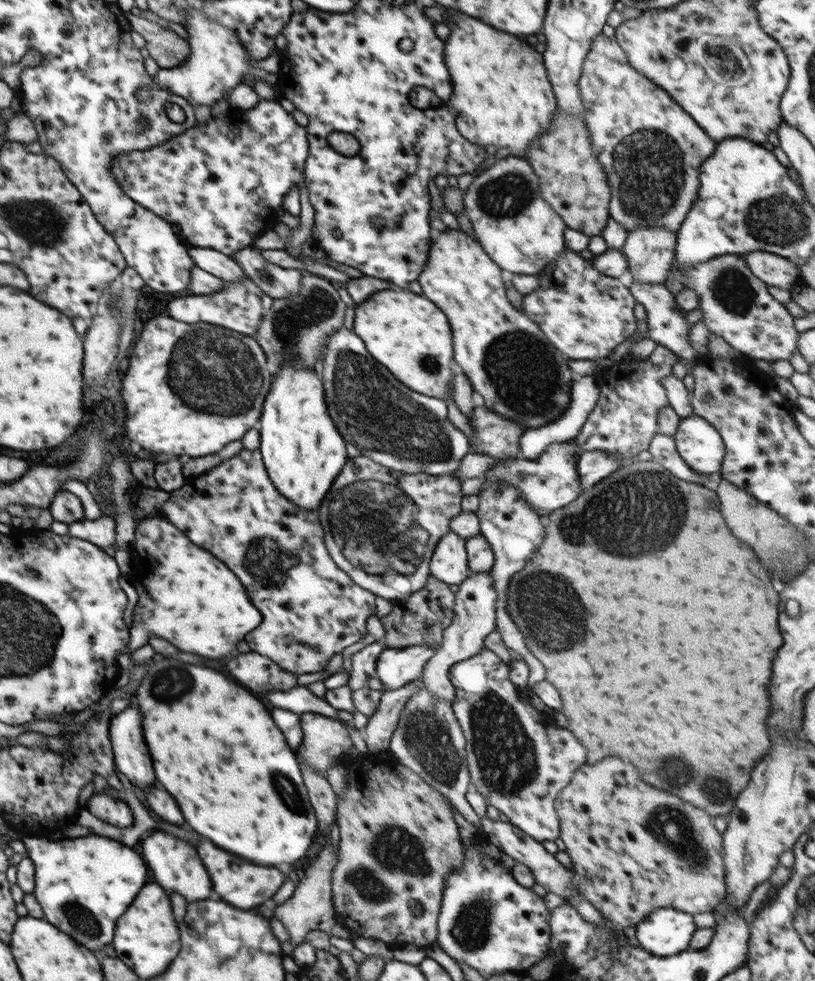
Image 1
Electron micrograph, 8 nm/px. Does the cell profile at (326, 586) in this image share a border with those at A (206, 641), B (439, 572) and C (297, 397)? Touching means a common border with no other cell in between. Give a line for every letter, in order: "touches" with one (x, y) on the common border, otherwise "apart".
A: touches (225, 565)
B: apart
C: touches (277, 488)

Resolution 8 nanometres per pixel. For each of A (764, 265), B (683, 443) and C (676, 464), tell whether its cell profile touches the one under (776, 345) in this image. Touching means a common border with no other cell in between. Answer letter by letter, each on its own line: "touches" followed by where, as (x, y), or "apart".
A: touches (751, 270)
B: apart
C: apart

